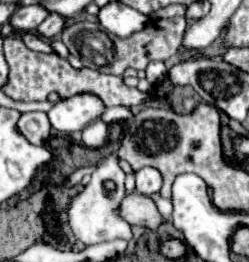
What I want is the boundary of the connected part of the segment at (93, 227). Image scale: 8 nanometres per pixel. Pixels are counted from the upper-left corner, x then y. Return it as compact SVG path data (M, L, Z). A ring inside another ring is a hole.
M112 154L112 156L104 158L96 166L96 170L92 172L90 184L72 200L70 210L68 210L68 214L70 214L70 228L76 234L76 238L82 240L86 246L92 246L92 244L98 244L98 242L104 242L104 240L132 238L130 224L116 216L116 208L118 208L120 200L126 196L124 178L126 178L126 174L122 172L122 168L118 164L118 156ZM106 182L114 182L114 188L106 186Z

